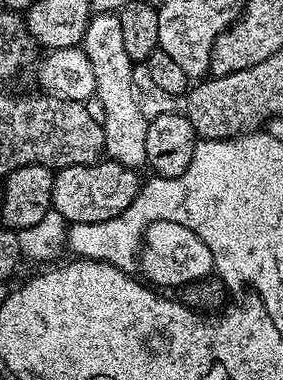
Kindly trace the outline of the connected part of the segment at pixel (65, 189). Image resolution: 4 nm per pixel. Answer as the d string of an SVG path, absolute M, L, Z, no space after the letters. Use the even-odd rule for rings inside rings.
M110 160L55 170L51 209L60 213L68 224L97 224L101 220L113 220L113 216L121 216L121 212L125 212L125 208L133 204L141 185L139 176L125 164Z

